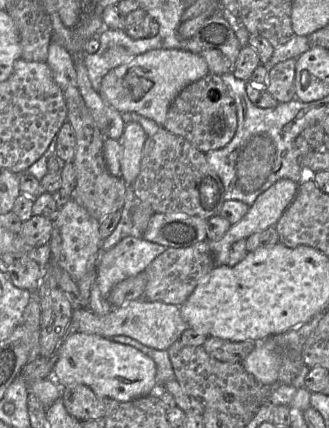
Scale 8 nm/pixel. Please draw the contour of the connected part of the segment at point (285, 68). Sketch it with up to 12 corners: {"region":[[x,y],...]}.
{"region":[[290,58],[268,70],[264,87],[279,103],[295,98]]}

